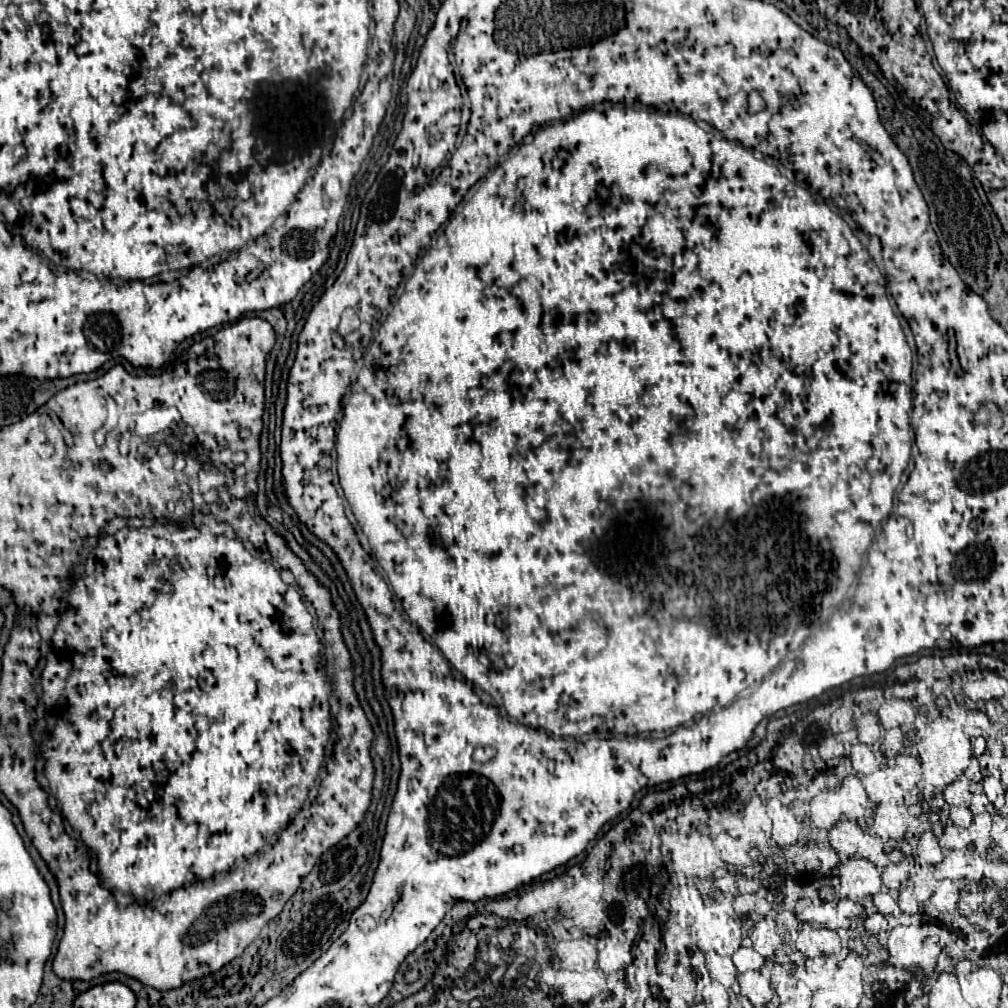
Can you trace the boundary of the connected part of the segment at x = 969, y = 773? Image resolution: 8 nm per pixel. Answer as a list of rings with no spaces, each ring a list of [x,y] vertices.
[[[972,757],[972,761],[970,761],[970,765],[968,765],[968,769],[966,769],[966,773],[964,773],[964,775],[960,775],[960,777],[958,777],[958,779],[964,777],[964,783],[966,783],[966,779],[968,778],[976,782],[982,781],[983,776],[980,771],[980,764],[977,757]]]

